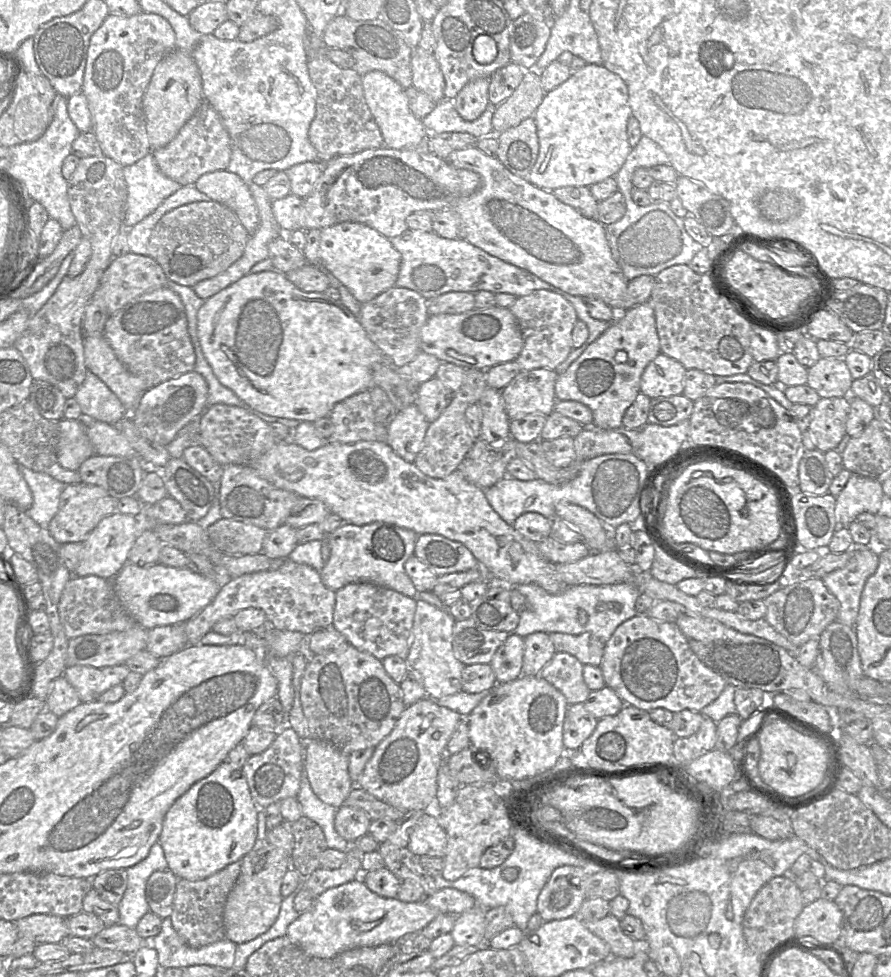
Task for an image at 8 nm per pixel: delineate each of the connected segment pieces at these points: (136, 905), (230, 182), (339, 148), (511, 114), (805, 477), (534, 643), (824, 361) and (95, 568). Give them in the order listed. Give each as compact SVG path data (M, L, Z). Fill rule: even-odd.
M159 841L151 847L145 859L126 869L127 888L118 905L118 924L135 929L140 919L150 912L146 883L153 872L166 869L168 864Z
M227 170L202 175L194 184L201 193L212 201L229 208L241 222L248 235L253 235L260 224L255 200L243 180Z
M309 49L308 70L316 88L316 115L308 138L319 153L319 161L352 155L383 146L384 140L364 97L362 76L353 69L341 68L326 54L327 49Z
M525 70L523 79L516 90L496 106L492 116L493 134L502 133L517 126L523 120L534 117L543 101L544 94L540 72Z
M817 449L806 450L799 464L799 487L803 493L811 495L824 495L834 476L828 469L825 452Z
M535 632L524 637L522 675L539 675L555 653L555 646L548 633Z
M820 358L808 368L807 385L821 398L849 397L852 381L844 358Z
M118 511L106 516L82 542L80 560L72 575L78 577L95 575L112 580L128 562L129 551L141 529L141 521L135 516Z

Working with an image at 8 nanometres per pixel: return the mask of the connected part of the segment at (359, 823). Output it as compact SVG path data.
M345 805L337 809L334 819L335 830L349 843L367 834L370 823L371 820L363 810Z

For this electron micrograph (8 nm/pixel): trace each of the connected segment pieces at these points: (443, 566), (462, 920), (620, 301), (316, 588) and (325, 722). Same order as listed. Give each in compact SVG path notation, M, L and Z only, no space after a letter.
M437 534L418 535L414 555L438 577L465 572L479 565L462 543Z
M476 907L457 915L450 932L455 945L471 948L482 947L485 932L485 911L483 907Z
M475 145L452 152L446 159L456 168L479 174L480 187L471 195L458 198L451 209L461 219L460 238L504 262L527 270L564 292L580 297L596 297L618 312L624 312L624 296L629 281L614 260L606 237L606 226L586 218L559 201L553 191L540 189L507 170L496 158L485 155Z
M285 559L285 562L276 570L259 571L231 578L230 581L220 589L211 603L185 622L185 629L189 645L199 644L200 639L212 630L216 622L225 618L232 618L240 610L257 608L264 611L268 625L272 624L278 630L296 631L310 635L317 629L332 625L334 607L335 592L324 585L319 571L309 565L299 564Z
M344 643L328 653L310 654L301 678L300 702L310 738L328 742L347 756L355 751L375 748L390 734L406 707L399 684L387 674L381 660L359 651L350 643Z

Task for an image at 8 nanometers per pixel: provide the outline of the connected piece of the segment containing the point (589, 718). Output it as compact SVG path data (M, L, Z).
M583 703L569 705L563 724L563 745L567 751L577 751L595 730L598 719L588 712Z

